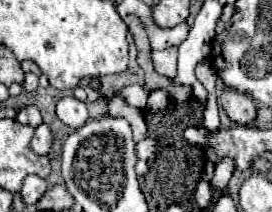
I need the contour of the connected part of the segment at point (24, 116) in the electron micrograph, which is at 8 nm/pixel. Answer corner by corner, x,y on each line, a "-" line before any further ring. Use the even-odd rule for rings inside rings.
29,105
29,107
23,107
19,113
17,113
17,121
22,125
40,125
43,122
40,111
37,107

